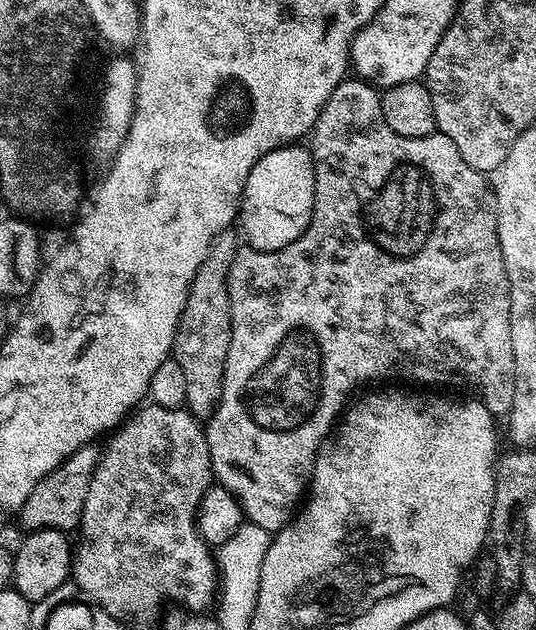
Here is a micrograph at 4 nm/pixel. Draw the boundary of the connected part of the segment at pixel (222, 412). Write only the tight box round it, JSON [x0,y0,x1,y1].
[204,77,516,533]

